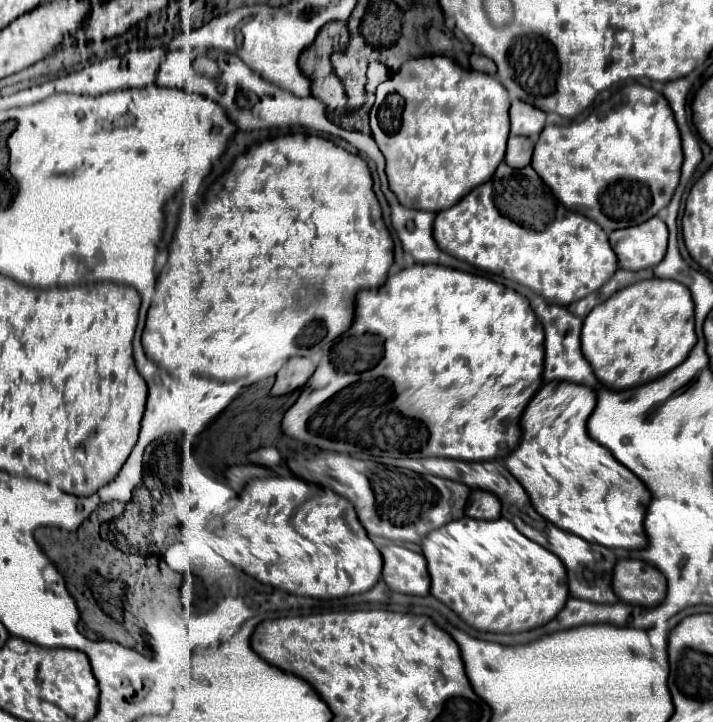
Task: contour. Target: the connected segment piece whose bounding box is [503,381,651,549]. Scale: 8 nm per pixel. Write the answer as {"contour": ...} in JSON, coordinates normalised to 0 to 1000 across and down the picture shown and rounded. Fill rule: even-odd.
{"contour":[[[781,528],[764,530],[750,550],[742,555],[734,578],[731,578],[731,611],[719,627],[705,636],[705,644],[714,655],[734,672],[748,702],[776,727],[818,744],[820,749],[840,752],[857,760],[902,760],[907,755],[907,741],[902,735],[902,719],[907,699],[913,694],[913,683],[902,672],[902,666],[885,655],[877,644],[871,644],[854,622],[840,616],[823,602],[823,580],[832,572],[837,558],[837,544],[804,528]],[[778,539],[773,547],[764,542]]]}

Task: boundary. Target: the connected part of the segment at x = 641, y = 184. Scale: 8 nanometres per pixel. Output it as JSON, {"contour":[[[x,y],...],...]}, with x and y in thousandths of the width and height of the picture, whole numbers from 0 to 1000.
{"contour":[[[885,115],[865,123],[857,137],[846,140],[846,151],[832,157],[818,170],[767,173],[750,201],[745,231],[795,289],[837,306],[851,323],[910,306],[941,278],[958,226],[955,190],[935,137],[913,120]]]}

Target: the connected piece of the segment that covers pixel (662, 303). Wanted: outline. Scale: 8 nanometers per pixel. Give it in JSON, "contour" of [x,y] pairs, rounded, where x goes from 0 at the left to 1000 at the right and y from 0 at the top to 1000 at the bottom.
{"contour":[[[907,386],[860,406],[820,439],[815,456],[815,486],[829,503],[837,525],[857,539],[885,539],[938,517],[964,497],[975,475],[978,467],[969,406],[961,395],[944,386]]]}

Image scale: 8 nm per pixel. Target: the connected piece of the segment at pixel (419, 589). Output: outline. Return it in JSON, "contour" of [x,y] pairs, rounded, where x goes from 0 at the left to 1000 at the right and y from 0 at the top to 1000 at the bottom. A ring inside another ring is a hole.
{"contour":[[[543,755],[534,760],[537,769],[537,805],[548,819],[571,824],[602,824],[604,799],[599,780],[590,766],[574,763],[560,755]]]}

